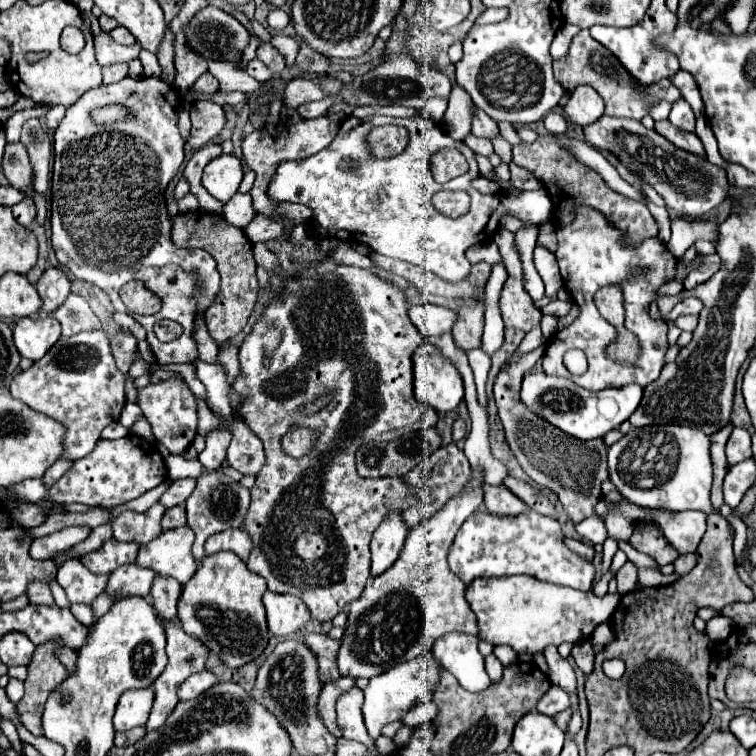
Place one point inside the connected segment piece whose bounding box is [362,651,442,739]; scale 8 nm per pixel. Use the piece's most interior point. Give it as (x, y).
(390, 696)

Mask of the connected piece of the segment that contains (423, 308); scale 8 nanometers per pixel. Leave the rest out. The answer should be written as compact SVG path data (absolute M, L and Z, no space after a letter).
M414 305L410 307L408 315L424 339L436 339L454 325L454 311L440 305Z

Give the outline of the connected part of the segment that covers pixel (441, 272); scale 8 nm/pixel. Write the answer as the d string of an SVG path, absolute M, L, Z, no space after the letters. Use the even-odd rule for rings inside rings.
M422 115L404 119L404 127L410 133L408 147L392 159L372 159L366 149L366 135L376 125L402 121L396 117L348 117L342 121L334 141L320 153L302 161L282 161L270 179L268 197L276 201L302 203L312 209L316 225L312 233L316 237L334 237L342 241L362 241L370 245L376 253L384 257L394 257L420 265L448 283L458 283L470 275L472 263L466 259L466 251L478 241L492 239L498 231L498 223L506 214L530 223L544 223L550 219L552 201L544 189L520 191L518 198L496 194L482 194L476 191L470 181L478 177L478 165L474 153L462 143L448 137L448 133ZM454 147L468 159L468 173L448 181L444 185L436 183L432 177L430 161L440 149ZM342 157L356 157L356 169L344 171L340 167ZM454 189L466 191L470 195L470 209L462 217L446 217L434 209L430 197L436 191Z

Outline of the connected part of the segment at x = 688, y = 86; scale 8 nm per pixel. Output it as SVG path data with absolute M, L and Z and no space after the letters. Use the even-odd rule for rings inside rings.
M678 71L678 73L674 73L670 79L672 79L674 85L680 89L682 97L690 103L690 107L692 107L696 119L704 117L704 103L702 103L702 97L700 97L698 85L696 85L696 81L692 79L692 75L686 73L686 71Z

